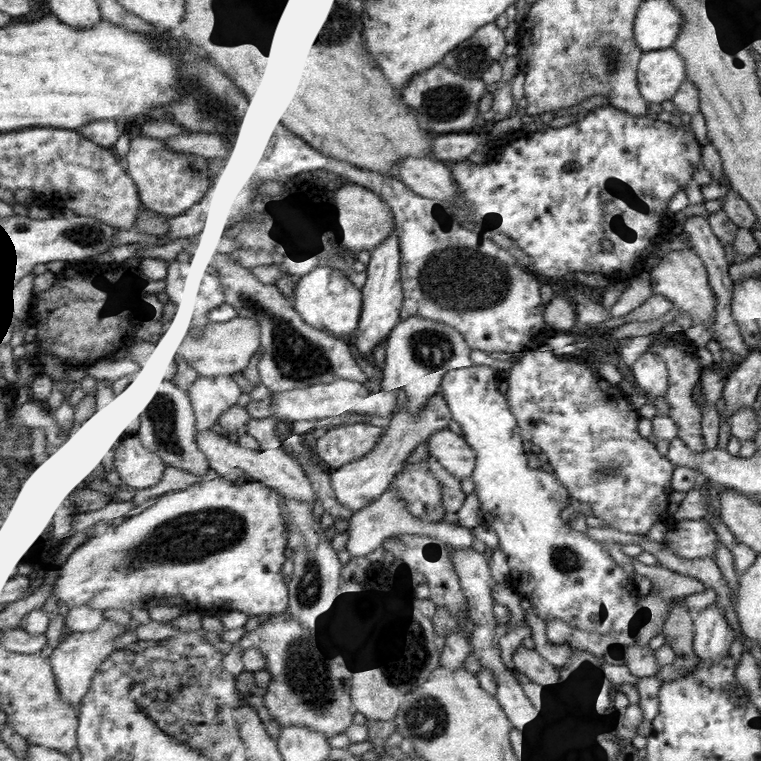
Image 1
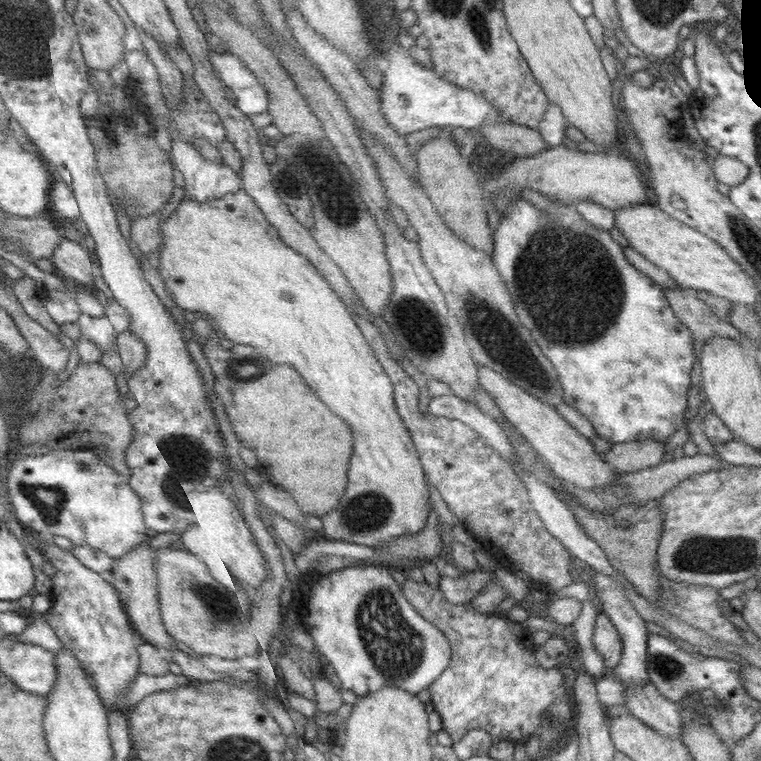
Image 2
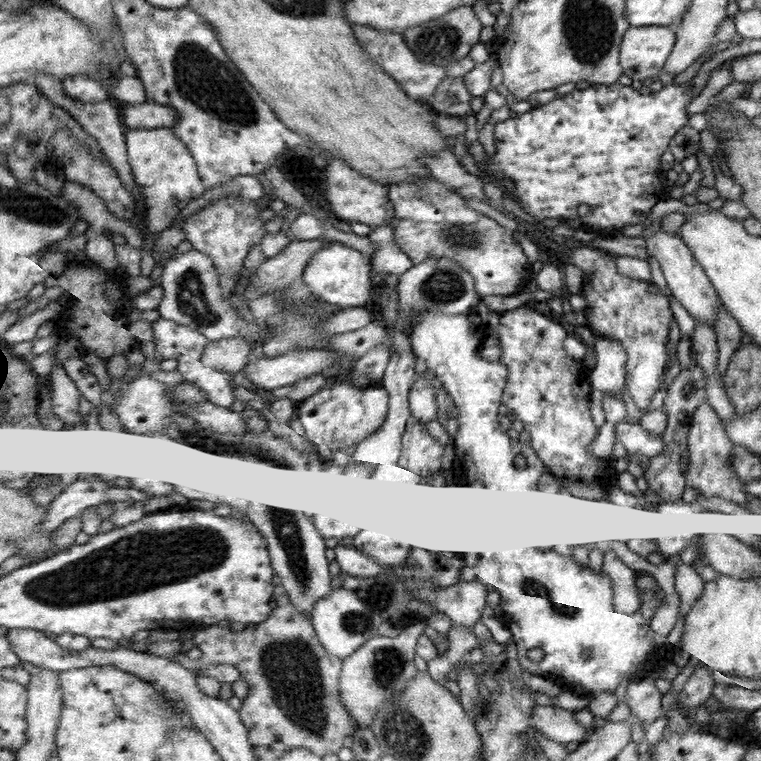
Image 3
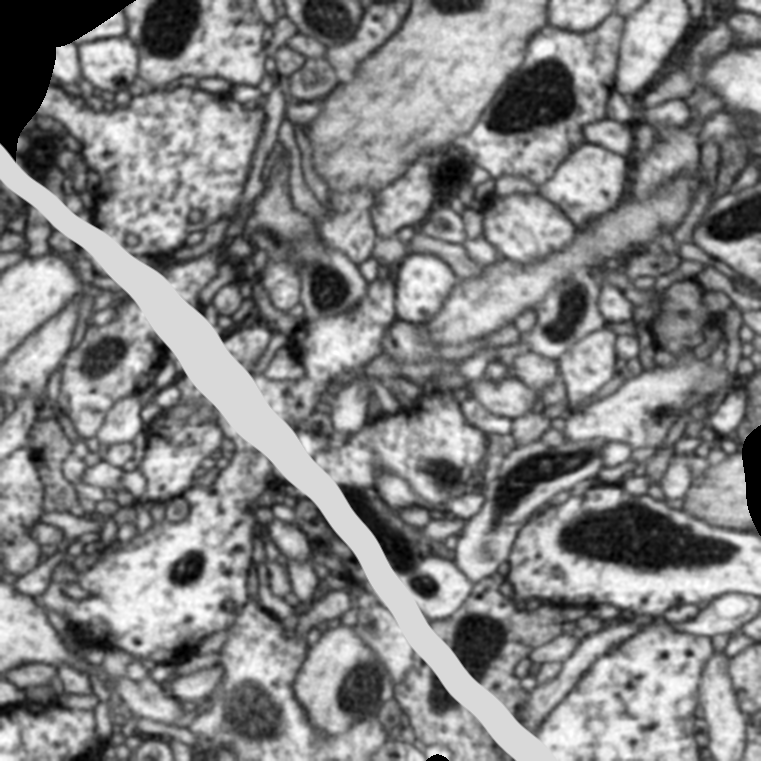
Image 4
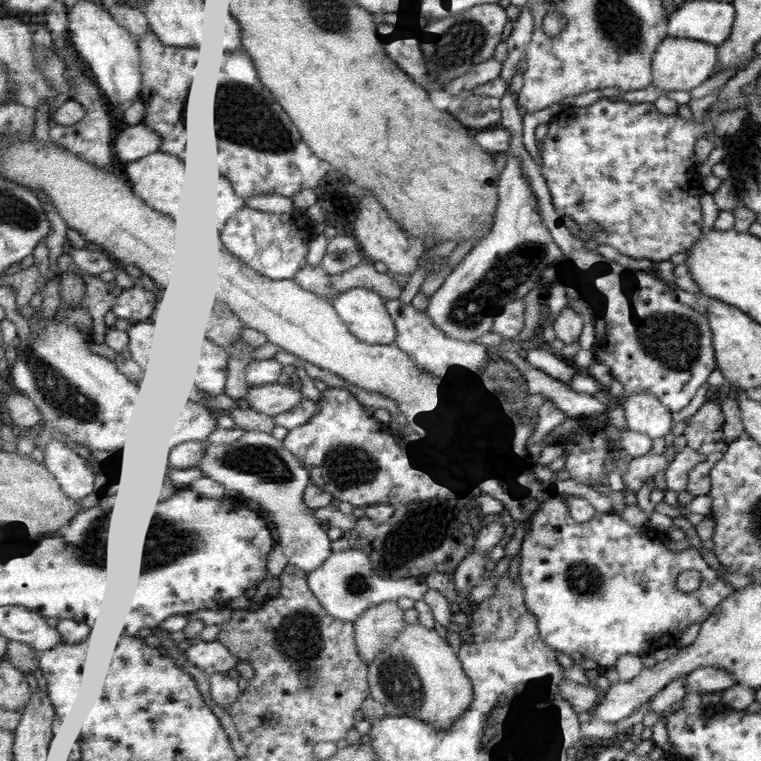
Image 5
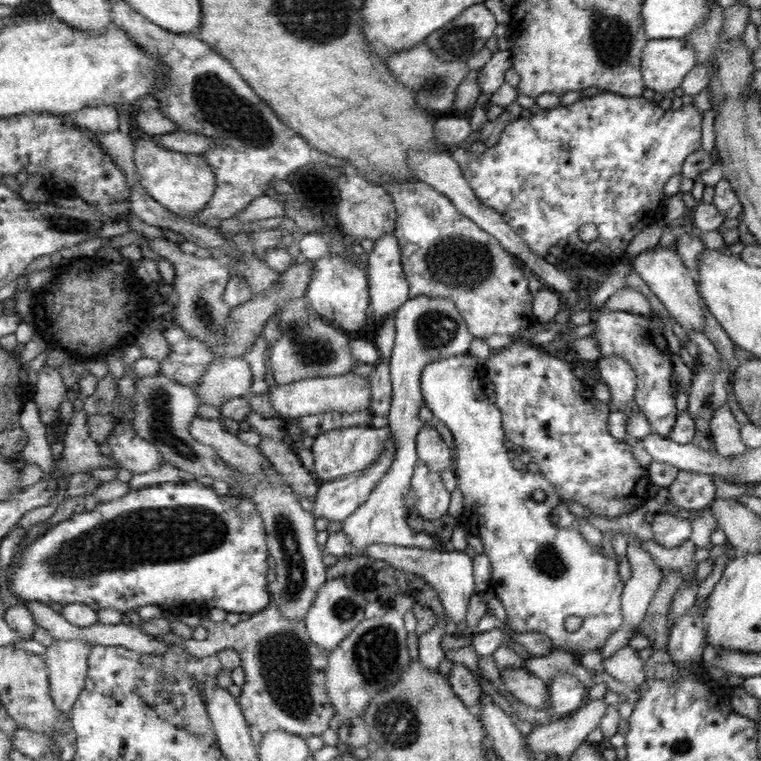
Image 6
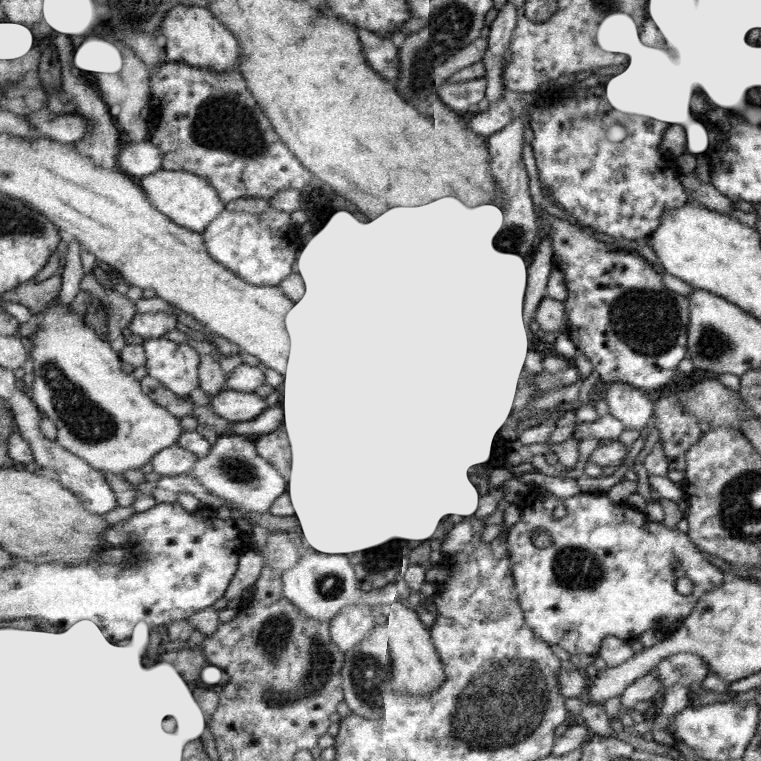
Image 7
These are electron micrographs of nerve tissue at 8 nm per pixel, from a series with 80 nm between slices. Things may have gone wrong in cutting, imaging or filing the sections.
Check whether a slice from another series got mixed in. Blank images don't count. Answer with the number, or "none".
2

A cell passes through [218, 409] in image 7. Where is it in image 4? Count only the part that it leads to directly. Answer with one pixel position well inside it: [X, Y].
[511, 398]

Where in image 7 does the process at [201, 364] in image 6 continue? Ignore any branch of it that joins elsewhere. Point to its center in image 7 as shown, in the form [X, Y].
[175, 364]

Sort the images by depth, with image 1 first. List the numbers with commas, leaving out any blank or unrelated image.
1, 6, 3, 4, 5, 7

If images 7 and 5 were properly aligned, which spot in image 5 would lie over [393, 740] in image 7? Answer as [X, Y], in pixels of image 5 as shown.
[415, 758]

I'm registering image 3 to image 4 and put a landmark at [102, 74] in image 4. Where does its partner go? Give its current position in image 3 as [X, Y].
[652, 58]

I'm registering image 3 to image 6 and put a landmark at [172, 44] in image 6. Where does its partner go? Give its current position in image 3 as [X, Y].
[157, 14]

